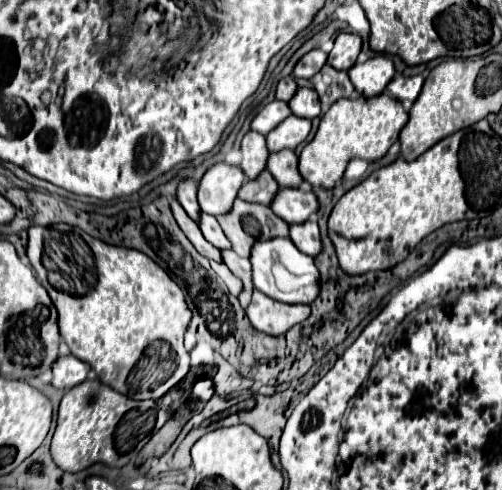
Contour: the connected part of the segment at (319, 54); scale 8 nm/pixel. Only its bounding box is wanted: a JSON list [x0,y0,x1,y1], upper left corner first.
[293,50,327,78]

